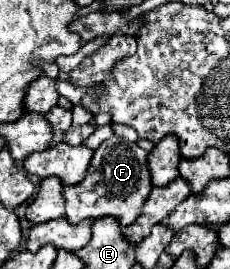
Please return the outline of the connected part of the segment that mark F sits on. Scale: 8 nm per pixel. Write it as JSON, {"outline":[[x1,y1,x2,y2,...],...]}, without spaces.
{"outline":[[117,135,103,141,91,159,85,179,77,185,63,187,63,195,67,201,65,217,71,219,71,223,81,223,85,219,99,219,105,215,113,215,125,225,133,223,141,215,143,205,153,189,147,165,149,165,149,151,145,151,137,143,129,143,127,139]]}

